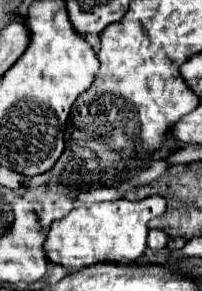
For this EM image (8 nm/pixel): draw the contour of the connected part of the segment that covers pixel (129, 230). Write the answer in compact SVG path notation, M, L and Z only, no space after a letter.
M146 197L140 201L118 199L118 201L86 203L70 211L64 219L52 223L44 249L50 261L62 263L64 267L70 267L74 271L98 261L130 263L136 261L146 251L148 221L152 217L162 215L164 209L166 209L164 197Z

